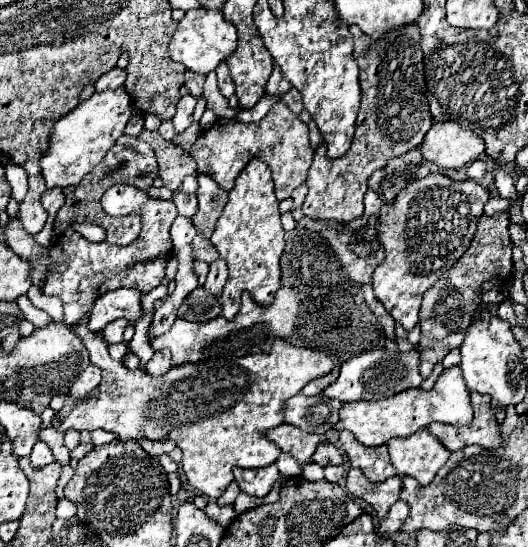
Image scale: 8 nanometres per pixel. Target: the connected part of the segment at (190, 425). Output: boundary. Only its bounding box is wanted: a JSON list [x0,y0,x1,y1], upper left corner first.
[52,316,342,498]

